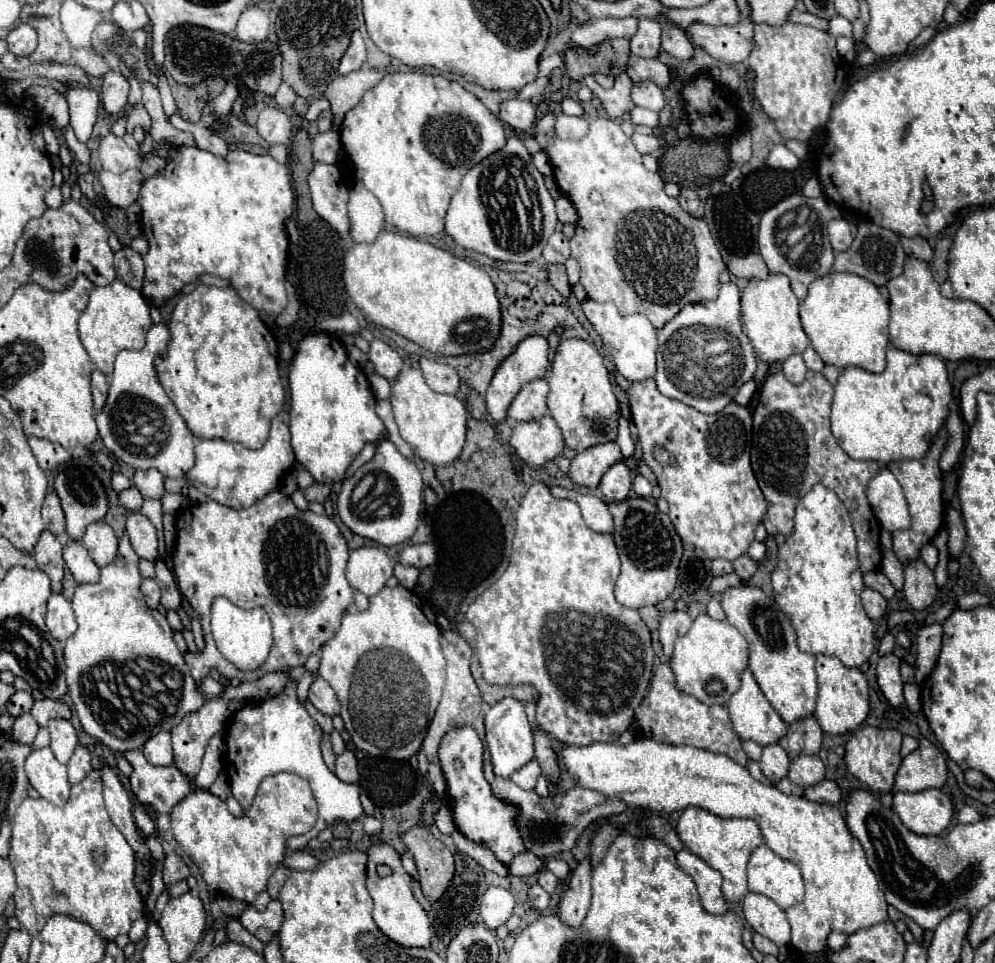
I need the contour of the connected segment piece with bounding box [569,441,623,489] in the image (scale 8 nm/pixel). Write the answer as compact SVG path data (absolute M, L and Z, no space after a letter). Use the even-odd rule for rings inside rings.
M615 441L601 443L595 447L589 447L587 451L577 453L575 459L571 461L569 475L575 483L595 489L599 485L603 473L619 461L623 461L619 445Z

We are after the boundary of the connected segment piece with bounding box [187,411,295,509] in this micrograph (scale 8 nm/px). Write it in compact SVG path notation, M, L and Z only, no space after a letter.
M281 411L273 423L267 443L261 449L247 449L241 443L231 443L223 439L203 439L195 447L195 465L187 473L187 481L195 485L209 499L223 503L231 509L251 507L267 493L275 491L283 479L283 475L293 467L295 453L291 447L291 431L289 431L289 413Z

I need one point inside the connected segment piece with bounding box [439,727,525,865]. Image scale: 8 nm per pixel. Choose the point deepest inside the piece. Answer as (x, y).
(479, 815)

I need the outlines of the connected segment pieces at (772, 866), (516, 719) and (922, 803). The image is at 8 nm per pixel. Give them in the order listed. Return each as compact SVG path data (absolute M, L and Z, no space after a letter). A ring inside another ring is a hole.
M759 845L747 867L749 891L767 895L781 909L789 909L803 901L805 887L801 871L795 863L777 857L767 845Z
M503 699L485 713L485 733L487 733L487 747L491 753L493 771L499 777L509 777L535 757L533 731L527 721L523 703L517 699Z
M939 789L895 793L893 811L903 825L917 835L939 835L950 826L955 814L950 797Z

